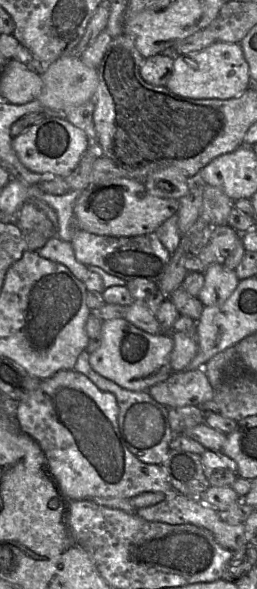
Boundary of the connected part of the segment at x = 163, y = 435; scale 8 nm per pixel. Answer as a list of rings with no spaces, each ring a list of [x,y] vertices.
[[[84,350],[77,358],[74,371],[85,375],[97,388],[112,393],[118,404],[119,436],[126,448],[141,462],[162,465],[174,434],[171,430],[167,408],[156,402],[147,391],[131,391],[120,387],[96,373],[89,365],[89,353]]]

